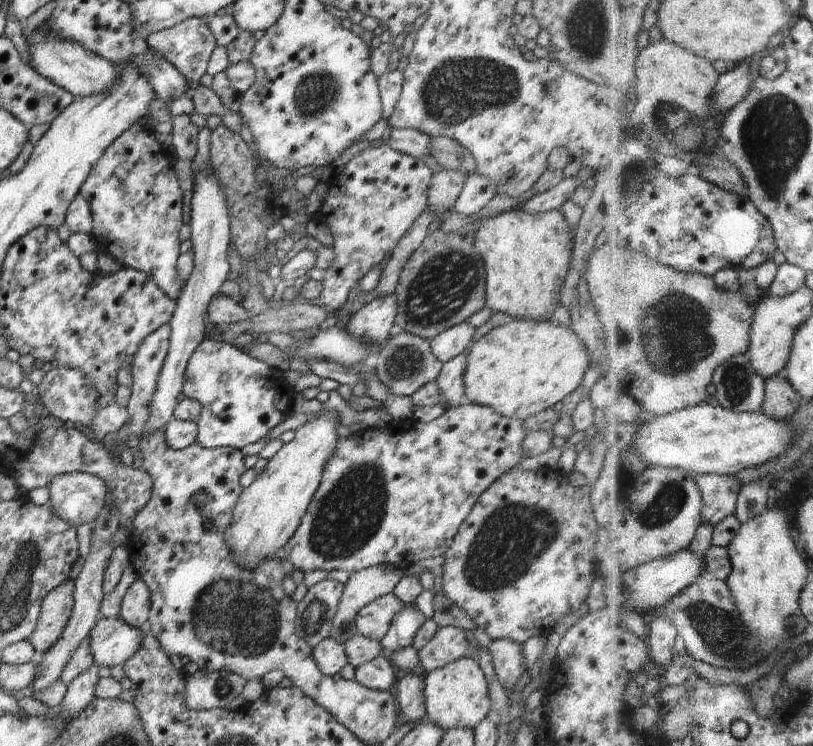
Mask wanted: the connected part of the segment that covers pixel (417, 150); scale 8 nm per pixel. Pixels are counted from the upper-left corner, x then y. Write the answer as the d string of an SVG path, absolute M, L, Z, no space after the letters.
M392 128L394 150L424 160L431 154L431 136L415 128Z

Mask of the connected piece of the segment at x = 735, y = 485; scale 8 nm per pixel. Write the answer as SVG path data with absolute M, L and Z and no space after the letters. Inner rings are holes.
M701 474L695 476L705 498L703 520L713 527L737 514L743 482L736 475Z

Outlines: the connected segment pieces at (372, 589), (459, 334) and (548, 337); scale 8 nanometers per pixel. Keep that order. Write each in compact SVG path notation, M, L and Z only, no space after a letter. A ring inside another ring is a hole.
M391 564L376 565L353 572L350 578L344 583L342 598L340 599L336 614L334 615L331 632L328 638L334 639L340 644L344 644L349 638L358 634L357 628L355 627L358 612L373 600L390 594L396 584L400 582L403 575L403 569L399 569Z
M463 322L437 334L429 341L432 354L442 363L448 362L462 354L473 342L475 328Z
M513 319L502 323L499 327L492 327L479 339L476 339L467 352L466 366L463 372L465 396L470 403L490 407L500 416L518 419L520 422L541 413L564 396L574 392L576 388L587 383L595 383L592 379L587 348L571 329L565 328L552 320L530 321Z

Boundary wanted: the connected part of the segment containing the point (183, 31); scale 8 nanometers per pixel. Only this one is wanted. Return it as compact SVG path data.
M203 17L187 18L172 28L159 30L144 38L147 45L152 48L154 52L158 52L162 58L182 73L182 76L187 82L187 87L190 88L190 93L192 94L194 94L200 86L200 78L207 73L207 64L210 55L219 45Z

